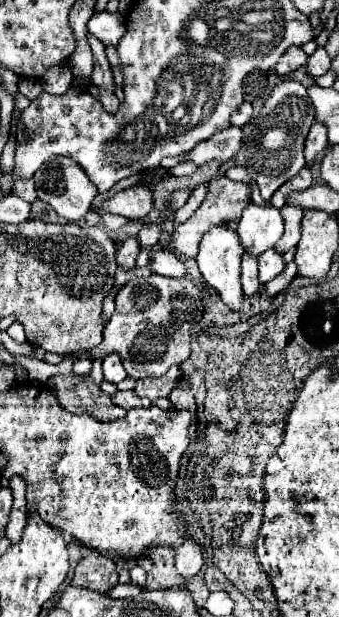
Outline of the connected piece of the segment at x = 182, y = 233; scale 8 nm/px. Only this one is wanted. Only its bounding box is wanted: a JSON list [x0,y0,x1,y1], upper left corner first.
[169,177,251,259]

